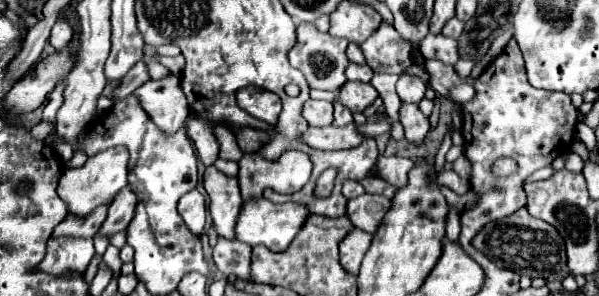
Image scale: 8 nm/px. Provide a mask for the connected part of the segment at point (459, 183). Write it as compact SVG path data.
M448 133L448 135L446 135L446 139L442 141L442 147L440 147L440 151L438 151L435 157L435 168L438 177L438 183L440 183L440 185L443 184L447 186L459 195L463 195L470 188L469 181L457 175L453 170L447 171L443 167L444 155L446 155L446 151L450 149L450 145L452 145L452 139L450 139L450 133Z

